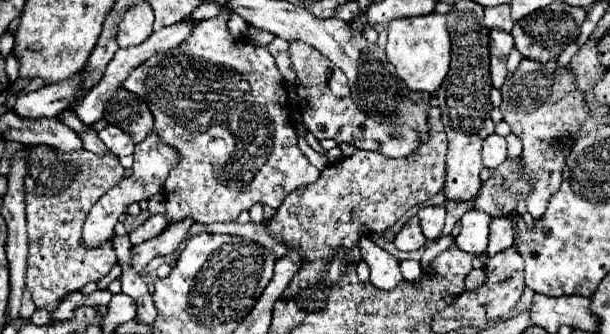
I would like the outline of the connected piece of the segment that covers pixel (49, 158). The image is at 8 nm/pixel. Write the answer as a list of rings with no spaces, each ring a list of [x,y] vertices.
[[[37,146],[29,154],[29,174],[25,178],[25,206],[27,206],[27,236],[29,236],[29,256],[27,256],[27,290],[33,296],[37,308],[55,310],[59,300],[67,292],[81,290],[87,282],[101,280],[117,264],[115,250],[111,242],[95,250],[87,250],[81,244],[81,226],[89,208],[105,194],[109,188],[117,186],[123,180],[123,166],[117,156],[99,156],[87,150],[77,152],[59,152],[51,146]]]

